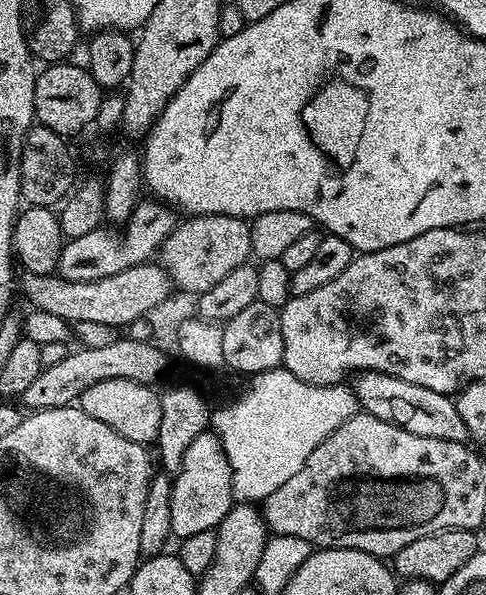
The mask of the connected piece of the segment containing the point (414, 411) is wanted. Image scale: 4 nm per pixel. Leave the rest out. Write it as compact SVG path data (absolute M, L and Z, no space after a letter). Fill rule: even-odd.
M362 372L355 377L354 391L359 407L374 418L382 418L382 422L390 422L402 430L410 430L410 434L418 434L418 438L442 438L446 442L465 443L469 439L466 422L462 422L462 414L458 414L455 399L449 393L438 390L426 390L426 386L414 386L414 382L406 382L397 376L381 372Z

